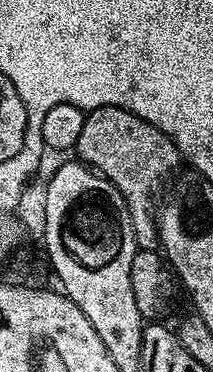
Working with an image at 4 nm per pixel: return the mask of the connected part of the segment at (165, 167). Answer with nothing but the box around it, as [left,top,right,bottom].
[74,106,181,251]

